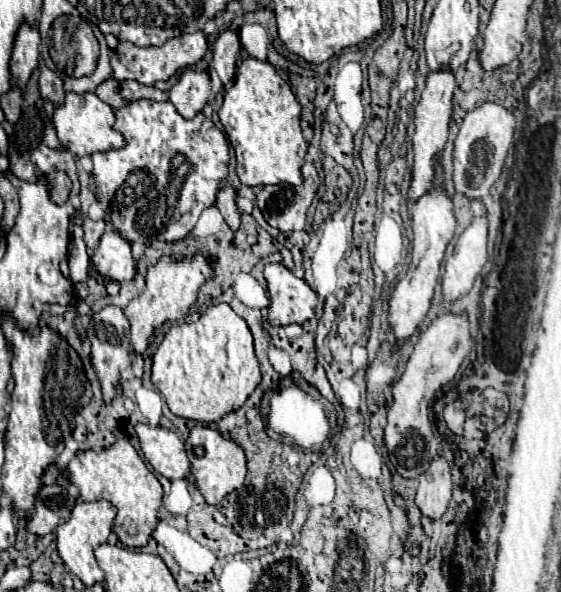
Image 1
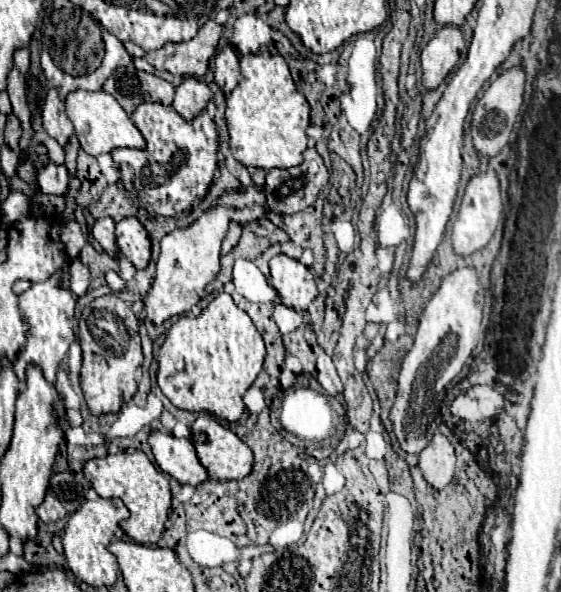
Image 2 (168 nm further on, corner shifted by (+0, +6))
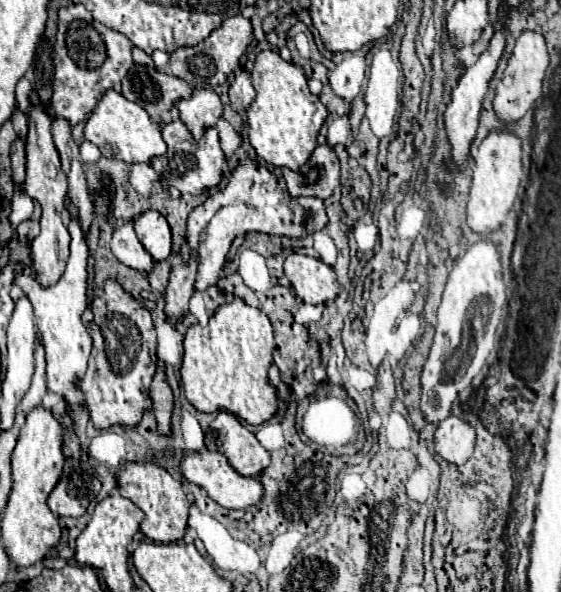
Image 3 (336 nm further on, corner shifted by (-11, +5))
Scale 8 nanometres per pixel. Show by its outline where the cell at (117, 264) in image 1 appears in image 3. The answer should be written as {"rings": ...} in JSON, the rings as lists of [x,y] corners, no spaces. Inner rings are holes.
{"rings":[[[145,211],[135,219],[135,231],[143,247],[153,255],[155,261],[163,261],[171,253],[171,229],[167,219],[159,211]]]}

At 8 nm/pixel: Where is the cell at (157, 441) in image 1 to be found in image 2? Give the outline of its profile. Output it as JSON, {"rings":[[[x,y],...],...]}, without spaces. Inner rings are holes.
{"rings":[[[152,430],[148,444],[156,458],[156,464],[180,484],[190,482],[196,486],[208,480],[208,474],[196,456],[196,448],[188,438],[176,438],[164,430]]]}

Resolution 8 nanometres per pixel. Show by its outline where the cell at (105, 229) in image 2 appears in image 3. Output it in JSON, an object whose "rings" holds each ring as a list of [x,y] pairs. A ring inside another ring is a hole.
{"rings":[[[125,223],[123,227],[115,229],[113,233],[113,241],[111,241],[111,251],[113,255],[125,263],[131,269],[137,271],[145,271],[151,273],[153,269],[153,257],[145,251],[145,247],[141,245],[141,241],[135,235],[135,229],[131,223]]]}

